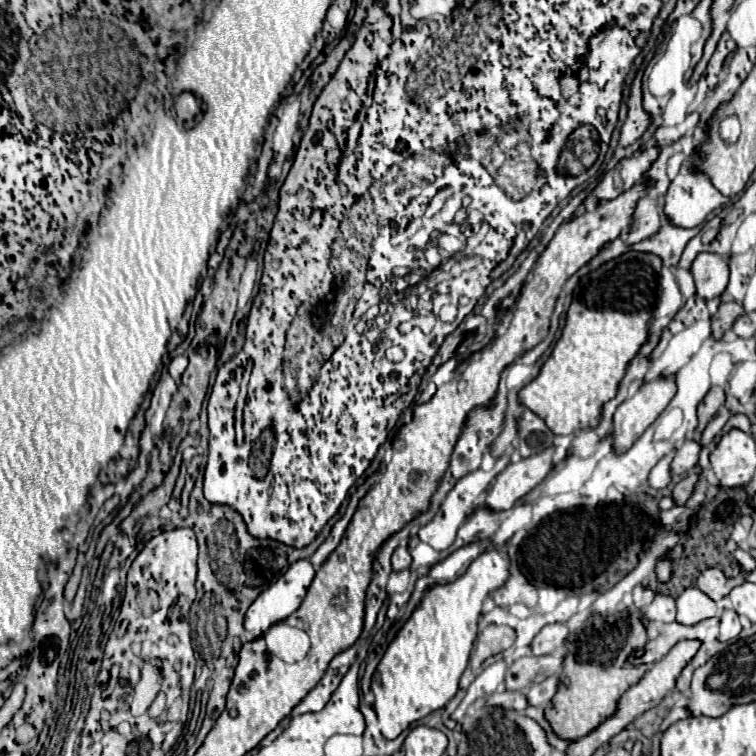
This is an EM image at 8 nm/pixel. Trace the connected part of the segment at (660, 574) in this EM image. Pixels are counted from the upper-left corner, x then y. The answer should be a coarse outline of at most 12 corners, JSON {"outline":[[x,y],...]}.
{"outline":[[665,556],[657,562],[655,572],[661,582],[671,576],[671,562]]}

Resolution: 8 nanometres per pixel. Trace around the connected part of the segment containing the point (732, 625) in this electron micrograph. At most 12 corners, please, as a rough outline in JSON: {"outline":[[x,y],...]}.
{"outline":[[733,610],[721,612],[719,640],[727,642],[741,632],[739,616]]}

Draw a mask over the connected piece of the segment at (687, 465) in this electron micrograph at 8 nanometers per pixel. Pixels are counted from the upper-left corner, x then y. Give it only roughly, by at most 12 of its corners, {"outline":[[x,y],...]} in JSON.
{"outline":[[687,440],[671,462],[673,474],[699,464],[701,444]]}

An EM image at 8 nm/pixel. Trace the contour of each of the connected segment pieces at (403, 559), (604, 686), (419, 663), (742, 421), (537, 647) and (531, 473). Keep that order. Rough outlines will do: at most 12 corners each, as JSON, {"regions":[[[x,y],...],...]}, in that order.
{"regions":[[[407,548],[393,552],[393,572],[407,570],[411,566],[411,556]],[[563,662],[545,716],[557,736],[599,728],[645,668]],[[503,548],[433,586],[381,658],[371,690],[395,740],[443,708],[509,576]],[[735,414],[727,420],[723,430],[715,436],[713,444],[733,428],[741,428],[751,434],[749,418],[743,414]],[[547,624],[533,640],[535,656],[551,654],[567,642],[565,624]],[[553,448],[511,462],[483,508],[511,510],[551,472]]]}

